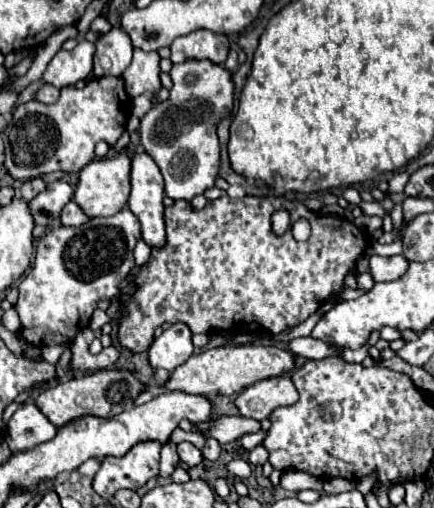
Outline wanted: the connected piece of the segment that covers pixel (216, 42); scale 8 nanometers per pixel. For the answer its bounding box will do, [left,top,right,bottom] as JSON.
[170,29,230,65]

